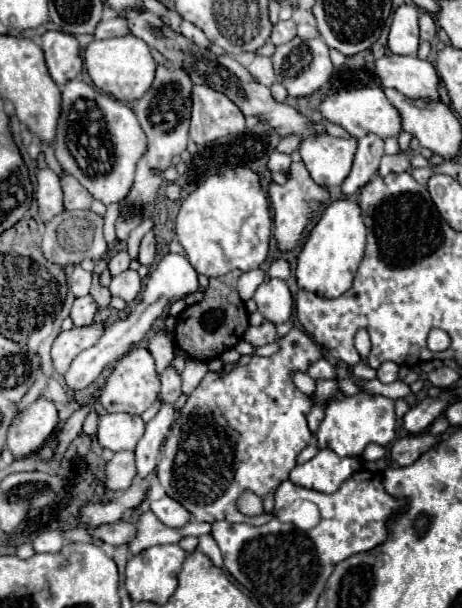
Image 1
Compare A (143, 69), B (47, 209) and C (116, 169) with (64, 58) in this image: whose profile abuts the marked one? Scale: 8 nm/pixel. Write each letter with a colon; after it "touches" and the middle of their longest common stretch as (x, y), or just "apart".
A: touches (82, 60)
B: apart
C: touches (70, 79)

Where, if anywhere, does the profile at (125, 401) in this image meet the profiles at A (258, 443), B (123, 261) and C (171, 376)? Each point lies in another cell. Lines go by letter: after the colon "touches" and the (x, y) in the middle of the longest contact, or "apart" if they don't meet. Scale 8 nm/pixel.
A: apart
B: apart
C: touches (160, 385)

